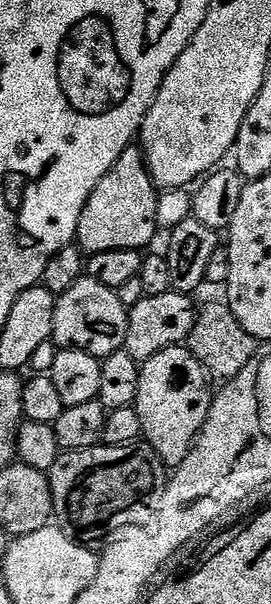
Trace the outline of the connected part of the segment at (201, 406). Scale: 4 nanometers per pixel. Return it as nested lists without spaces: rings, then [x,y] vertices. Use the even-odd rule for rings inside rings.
[[[176,345],[159,351],[143,361],[140,370],[134,407],[141,424],[141,435],[165,466],[175,466],[189,459],[192,444],[200,435],[211,404],[211,385],[203,379],[195,353],[187,348]]]

